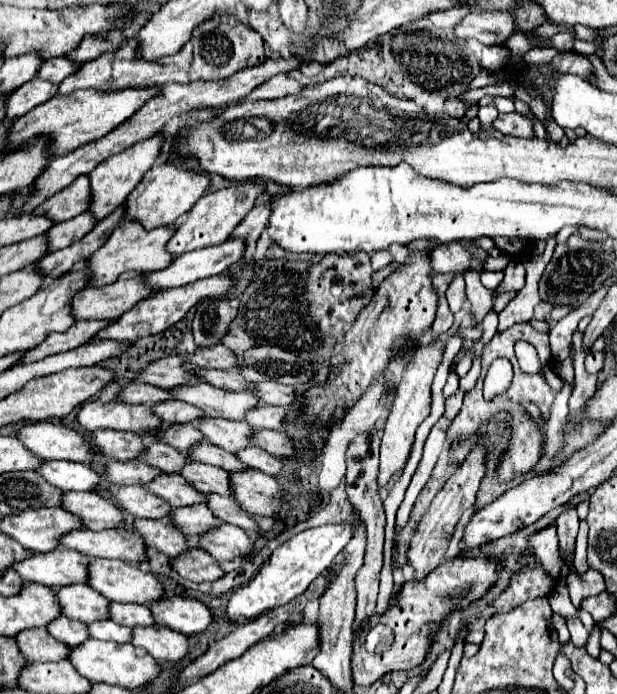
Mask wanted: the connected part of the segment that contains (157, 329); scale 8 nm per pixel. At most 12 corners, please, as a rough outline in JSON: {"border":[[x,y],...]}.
{"border":[[231,275],[157,291],[93,339],[157,335],[201,299],[221,299]]}

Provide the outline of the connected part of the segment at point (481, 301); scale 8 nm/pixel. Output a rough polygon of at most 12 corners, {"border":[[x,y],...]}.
{"border":[[477,273],[465,277],[471,315],[480,324],[497,289],[483,287]]}

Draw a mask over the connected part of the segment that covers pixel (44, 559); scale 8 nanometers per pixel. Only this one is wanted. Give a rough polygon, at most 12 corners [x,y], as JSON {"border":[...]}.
{"border":[[73,549],[37,553],[13,569],[29,583],[87,583],[89,557]]}

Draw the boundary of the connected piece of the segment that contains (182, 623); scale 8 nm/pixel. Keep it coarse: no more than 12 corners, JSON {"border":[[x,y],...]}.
{"border":[[189,597],[149,605],[155,621],[185,635],[213,623],[211,609]]}

